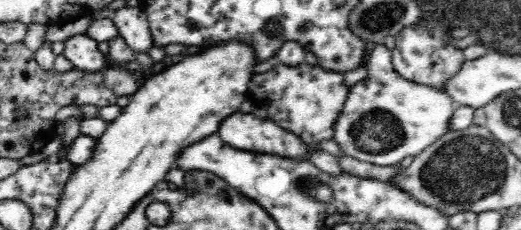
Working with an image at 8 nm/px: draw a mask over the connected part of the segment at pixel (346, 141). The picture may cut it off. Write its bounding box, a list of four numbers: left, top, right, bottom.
[333,44,458,166]

